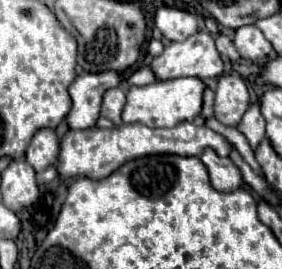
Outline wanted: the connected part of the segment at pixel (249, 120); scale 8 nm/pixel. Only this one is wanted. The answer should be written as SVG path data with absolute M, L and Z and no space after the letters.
M256 100L256 102L248 108L248 112L244 114L242 122L238 124L238 130L248 138L248 142L250 142L252 148L256 148L256 146L264 140L264 136L266 136L264 124L266 124L266 120L264 120L262 114L260 114L260 100Z

